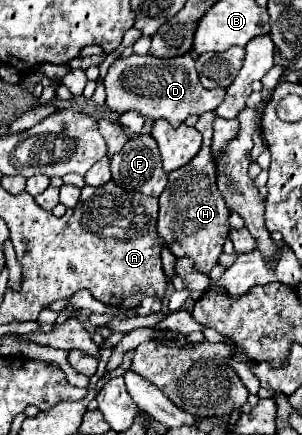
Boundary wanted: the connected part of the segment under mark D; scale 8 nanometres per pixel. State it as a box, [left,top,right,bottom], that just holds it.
[104,53,226,125]

